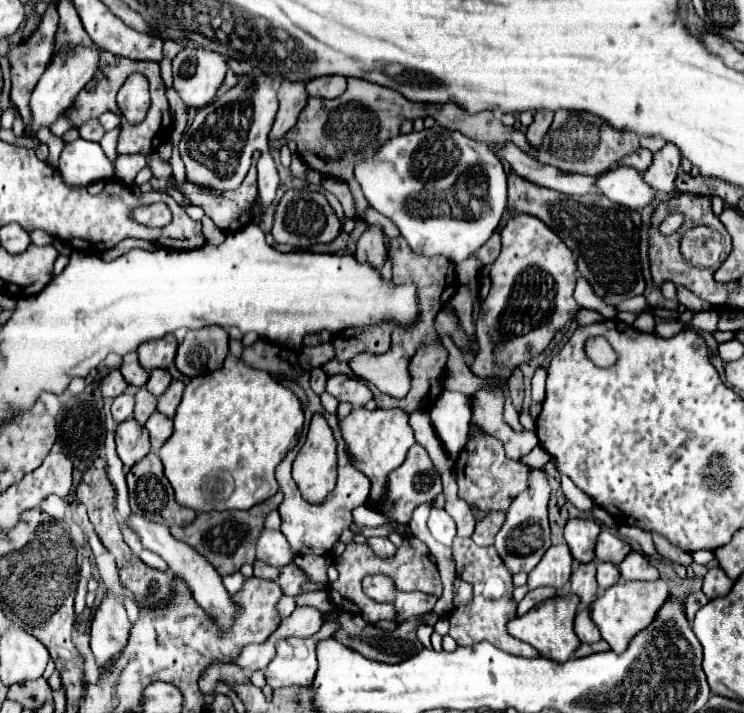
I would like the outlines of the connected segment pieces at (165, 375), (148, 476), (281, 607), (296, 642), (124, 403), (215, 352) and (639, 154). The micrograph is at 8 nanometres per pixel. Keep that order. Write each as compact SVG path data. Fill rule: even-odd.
M153 369L151 371L151 377L149 377L149 381L147 381L147 389L155 395L155 397L159 397L167 387L169 387L169 383L173 381L173 377L171 377L171 373L167 371L167 369Z
M155 451L147 453L137 465L131 467L131 471L127 473L127 485L129 485L129 501L131 501L133 513L137 513L137 515L141 513L143 517L147 517L155 523L165 523L165 525L171 525L171 523L187 525L195 519L193 509L177 505L175 495L173 495L173 487L167 481L167 477L163 475L163 465L161 465L161 459Z
M283 595L279 600L277 607L281 619L289 617L295 609L295 597Z
M280 639L276 644L275 659L267 665L267 685L279 687L309 687L317 673L315 639Z
M123 393L119 397L115 397L113 405L111 405L111 413L113 413L113 419L117 423L123 423L127 419L133 417L133 405L135 405L135 397L131 393Z
M203 327L201 331L187 333L177 349L177 369L185 377L199 377L221 369L223 359L229 353L227 339L229 337L221 327Z
M639 149L631 155L627 155L625 159L621 159L621 165L629 165L629 167L635 167L641 175L645 175L645 171L649 169L649 163L651 163L651 151L647 149Z

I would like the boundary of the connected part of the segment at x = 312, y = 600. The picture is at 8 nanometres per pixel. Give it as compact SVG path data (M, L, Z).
M325 591L310 592L297 596L296 606L312 606L318 609L322 614L326 614L334 608L328 593Z

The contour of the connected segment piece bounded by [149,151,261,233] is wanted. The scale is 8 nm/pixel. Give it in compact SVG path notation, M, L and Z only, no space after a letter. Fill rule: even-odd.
M259 151L253 153L253 167L249 169L245 181L241 183L239 189L235 191L213 191L213 189L207 189L207 187L197 187L195 183L189 183L189 179L185 179L183 183L179 183L175 177L165 177L165 179L157 179L157 177L151 177L151 187L155 191L165 191L169 187L175 187L177 191L181 191L193 205L199 205L203 207L203 211L207 213L207 217L213 219L213 223L225 231L225 233L233 233L233 231L239 231L241 227L245 227L247 223L253 221L253 205L257 201L257 169L255 169L255 163L259 159Z

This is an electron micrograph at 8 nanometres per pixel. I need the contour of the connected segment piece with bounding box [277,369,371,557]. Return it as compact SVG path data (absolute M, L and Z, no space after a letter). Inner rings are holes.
M291 369L291 371L285 371L285 375L287 375L291 381L299 383L299 385L305 389L305 393L307 393L307 397L309 397L309 405L307 405L307 409L305 409L307 417L311 417L311 415L315 415L315 413L321 413L321 415L324 415L331 429L333 429L333 435L335 435L335 439L337 439L337 443L339 443L339 477L337 477L335 489L331 491L331 495L329 495L323 503L317 503L317 505L307 503L303 497L299 497L299 489L297 489L293 477L291 477L291 461L293 461L293 455L289 455L289 457L285 459L285 463L281 463L281 465L277 467L277 483L279 483L279 489L283 491L283 495L285 495L283 503L279 505L279 513L281 513L281 533L287 537L289 545L291 545L291 551L293 551L293 557L309 555L309 553L311 553L311 555L327 555L327 553L331 551L333 543L339 541L341 531L343 531L345 527L349 527L349 523L351 523L351 511L367 501L371 483L369 483L369 479L367 479L365 473L361 473L361 471L357 471L357 467L353 467L353 461L351 461L349 451L347 451L347 447L345 447L345 443L343 443L343 437L341 437L339 421L337 421L335 415L331 415L331 413L327 413L327 411L323 409L323 405L321 405L319 399L315 399L315 393L313 393L311 387L309 387L309 375L307 375L307 373L297 373L297 371L293 371L293 369Z

